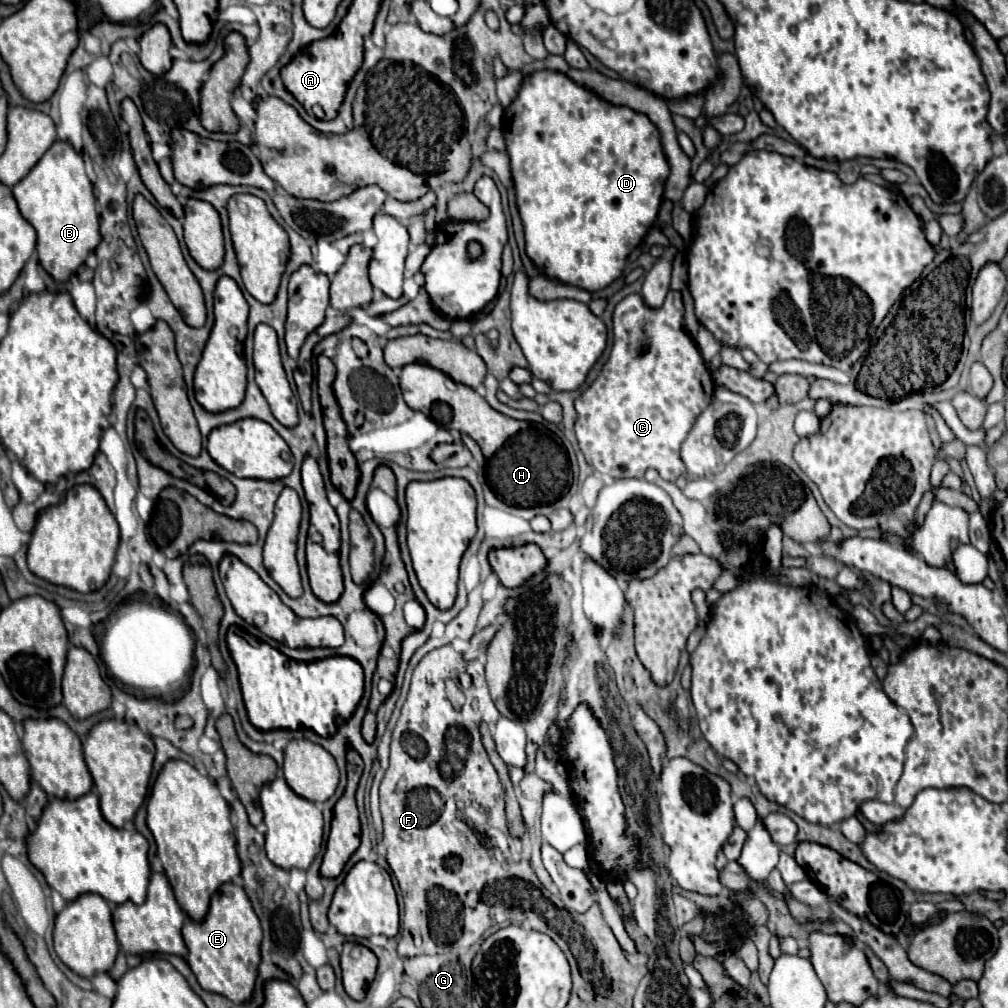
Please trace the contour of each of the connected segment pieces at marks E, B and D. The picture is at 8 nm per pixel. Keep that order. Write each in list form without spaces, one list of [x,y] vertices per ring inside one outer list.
[[[224,884],[220,890],[216,890],[210,898],[206,918],[202,922],[186,920],[182,936],[188,948],[186,962],[204,990],[226,996],[236,1004],[250,1000],[256,980],[256,968],[260,962],[262,928],[248,896],[240,886]]]
[[[56,140],[52,148],[38,160],[36,168],[12,188],[22,216],[38,232],[38,260],[44,270],[56,280],[68,280],[76,272],[90,250],[100,242],[98,232],[98,212],[92,182],[86,174],[84,158],[68,142]]]
[[[534,72],[522,82],[522,88],[516,96],[516,100],[510,104],[510,108],[504,112],[502,118],[502,132],[506,140],[506,152],[510,156],[512,164],[512,178],[514,178],[514,188],[516,188],[516,198],[518,198],[518,208],[520,208],[520,218],[524,224],[524,236],[526,236],[526,254],[528,258],[538,266],[538,260],[548,260],[548,276],[552,280],[558,280],[560,284],[576,286],[588,292],[598,292],[606,286],[610,286],[614,280],[618,280],[624,272],[626,260],[630,252],[642,242],[646,232],[652,228],[660,202],[662,202],[662,192],[664,192],[664,180],[668,178],[668,162],[660,146],[660,136],[656,126],[648,120],[648,116],[632,112],[630,108],[624,106],[612,106],[606,100],[598,98],[594,92],[578,86],[572,82],[566,74],[560,72]]]

